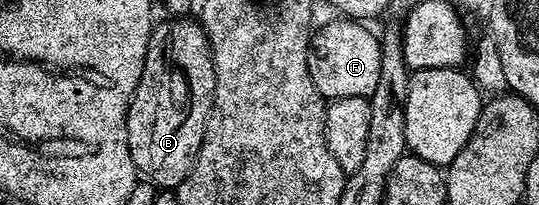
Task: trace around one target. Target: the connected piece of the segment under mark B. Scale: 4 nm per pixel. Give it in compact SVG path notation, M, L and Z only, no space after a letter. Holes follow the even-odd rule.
M172 17L169 23L157 22L146 49L146 61L142 65L142 77L138 81L132 101L128 104L128 144L130 157L137 172L157 189L175 189L192 172L196 154L204 140L204 127L212 111L212 98L216 88L216 70L212 60L212 46L204 26L192 17ZM184 71L184 83L188 86L188 108L180 108L180 91L168 74Z

